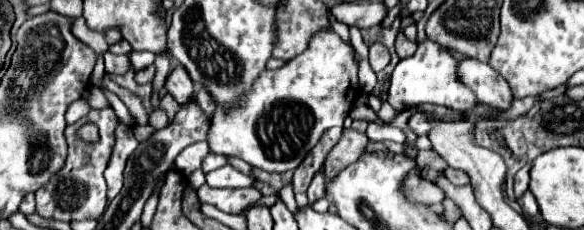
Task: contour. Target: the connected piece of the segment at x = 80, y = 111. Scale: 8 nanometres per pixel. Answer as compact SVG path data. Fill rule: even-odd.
M77 99L77 101L73 101L71 105L69 105L69 109L67 109L67 113L65 113L65 119L67 119L67 123L71 125L71 123L77 123L79 119L83 119L87 113L89 113L89 105L83 101L83 99Z

